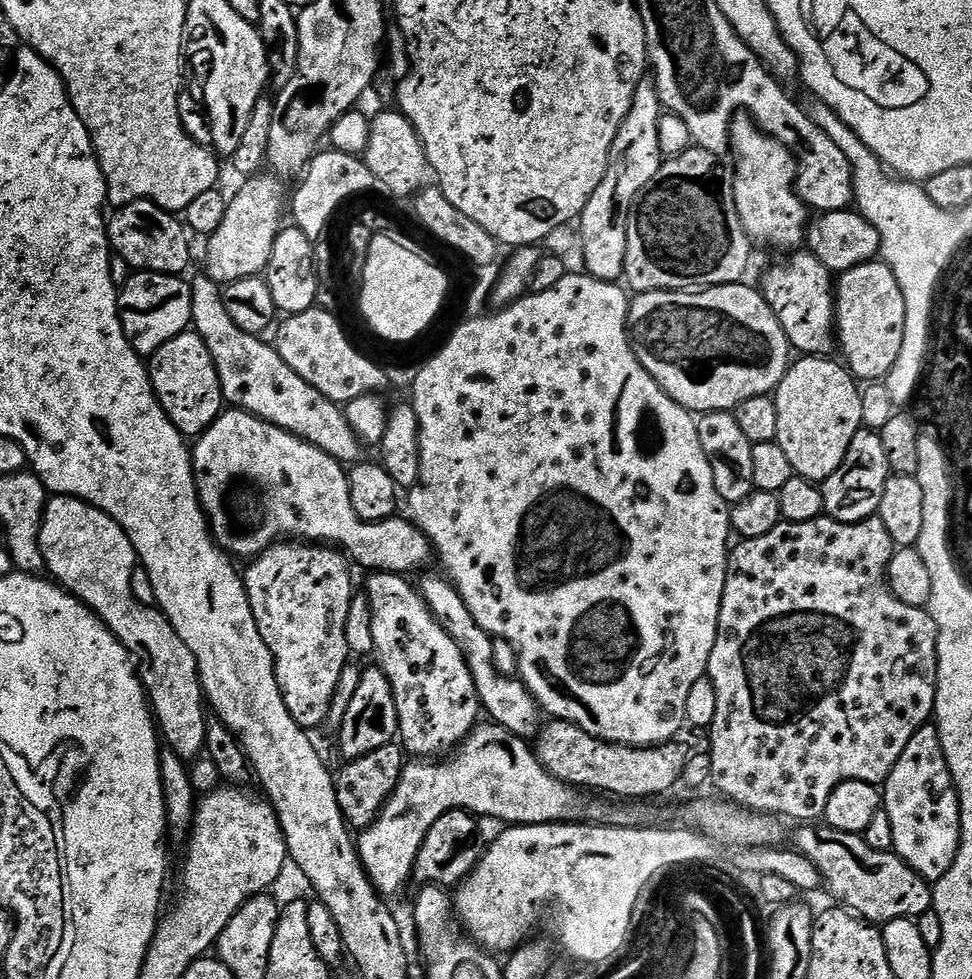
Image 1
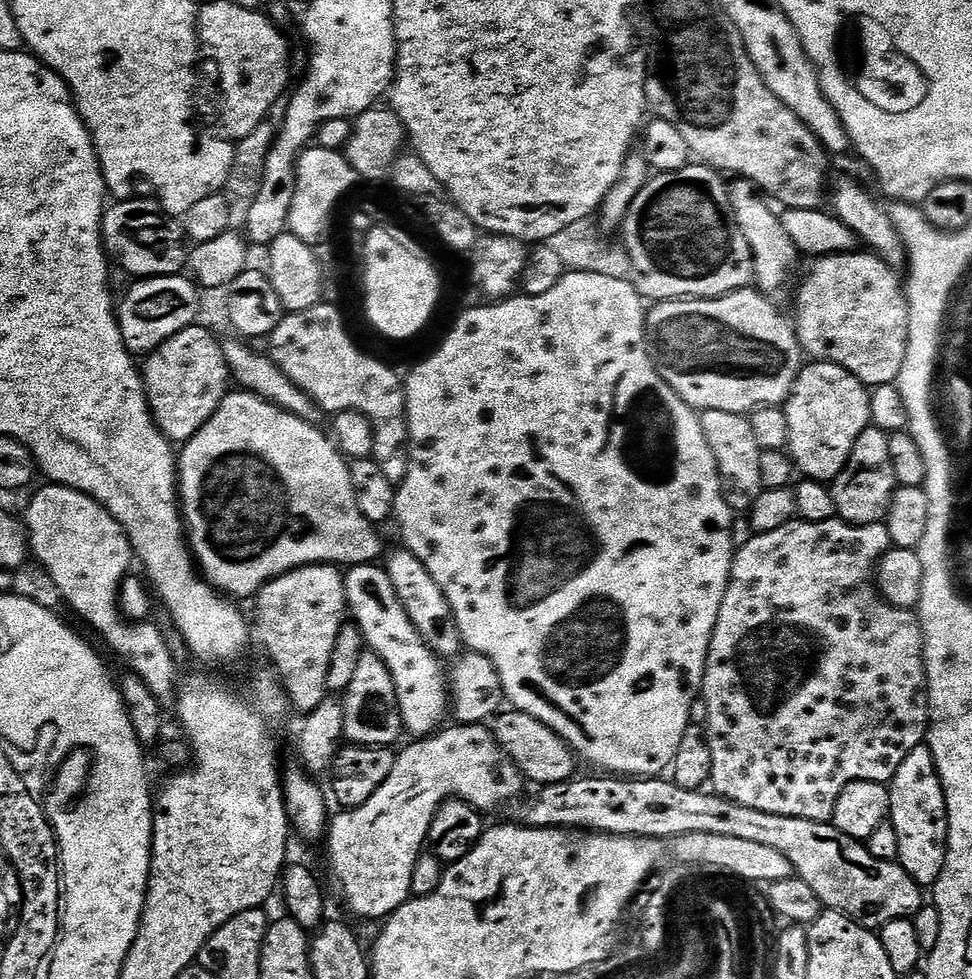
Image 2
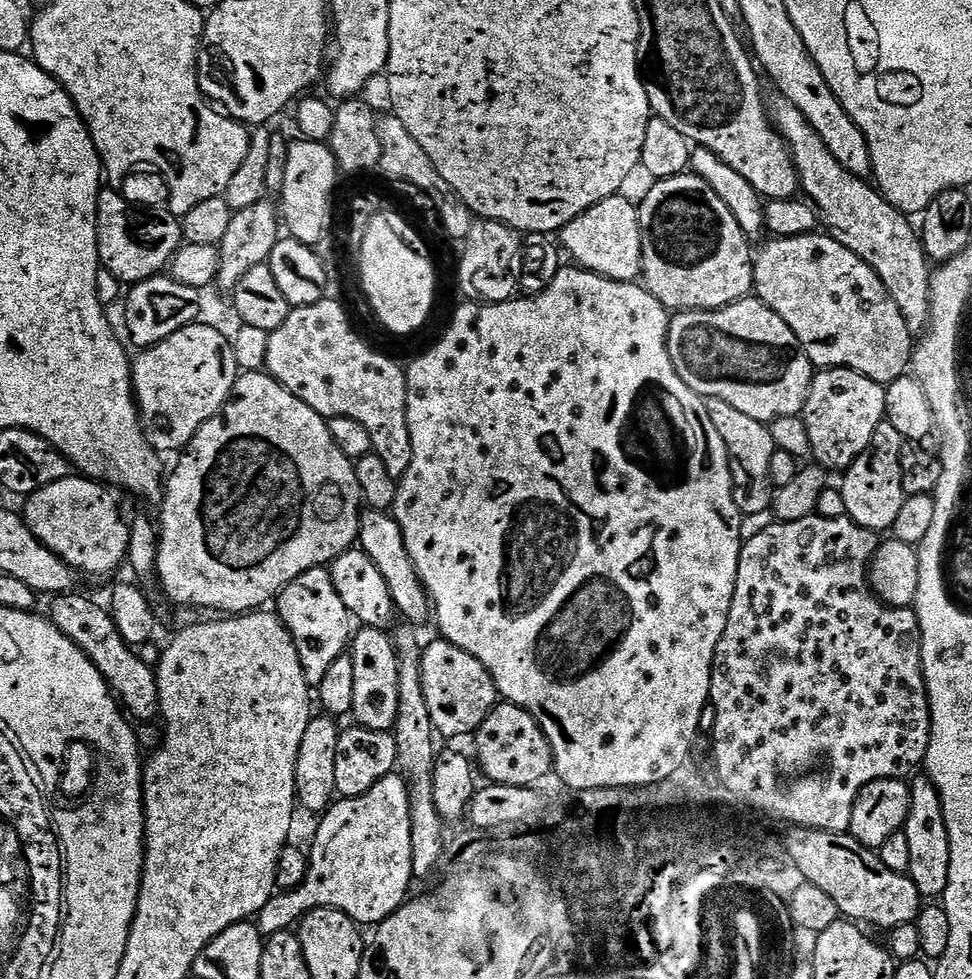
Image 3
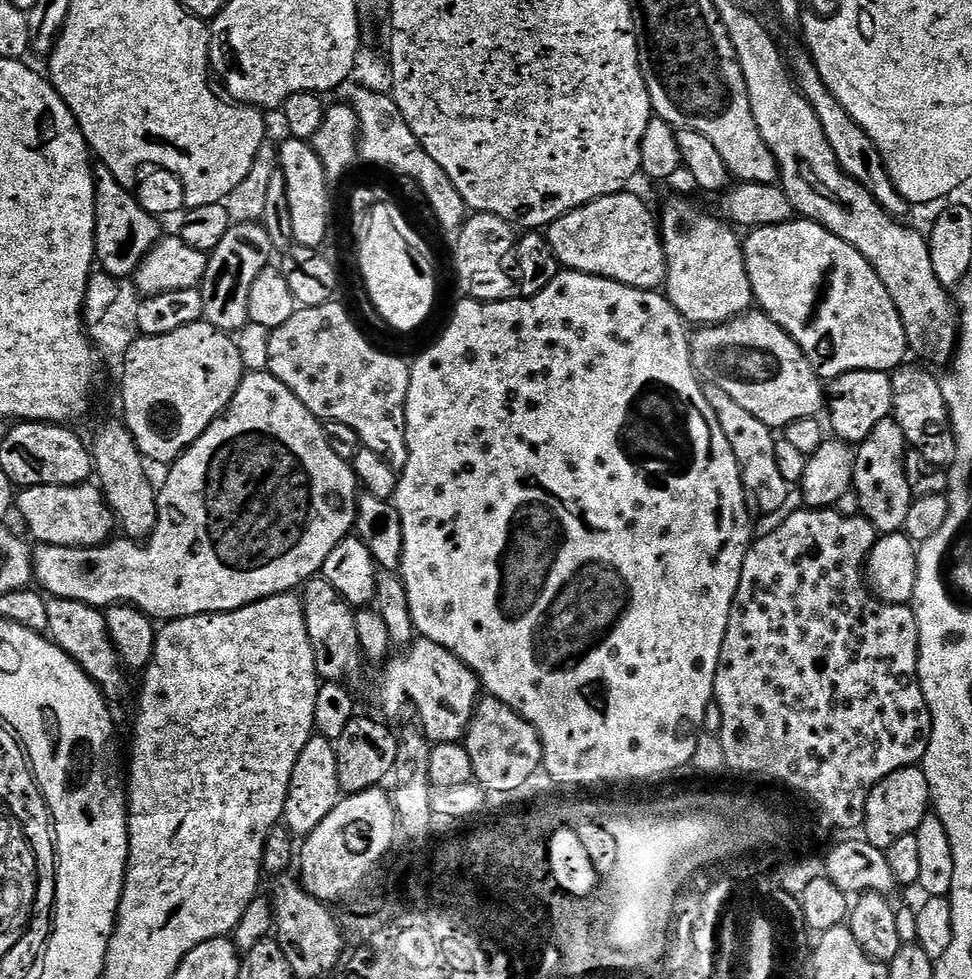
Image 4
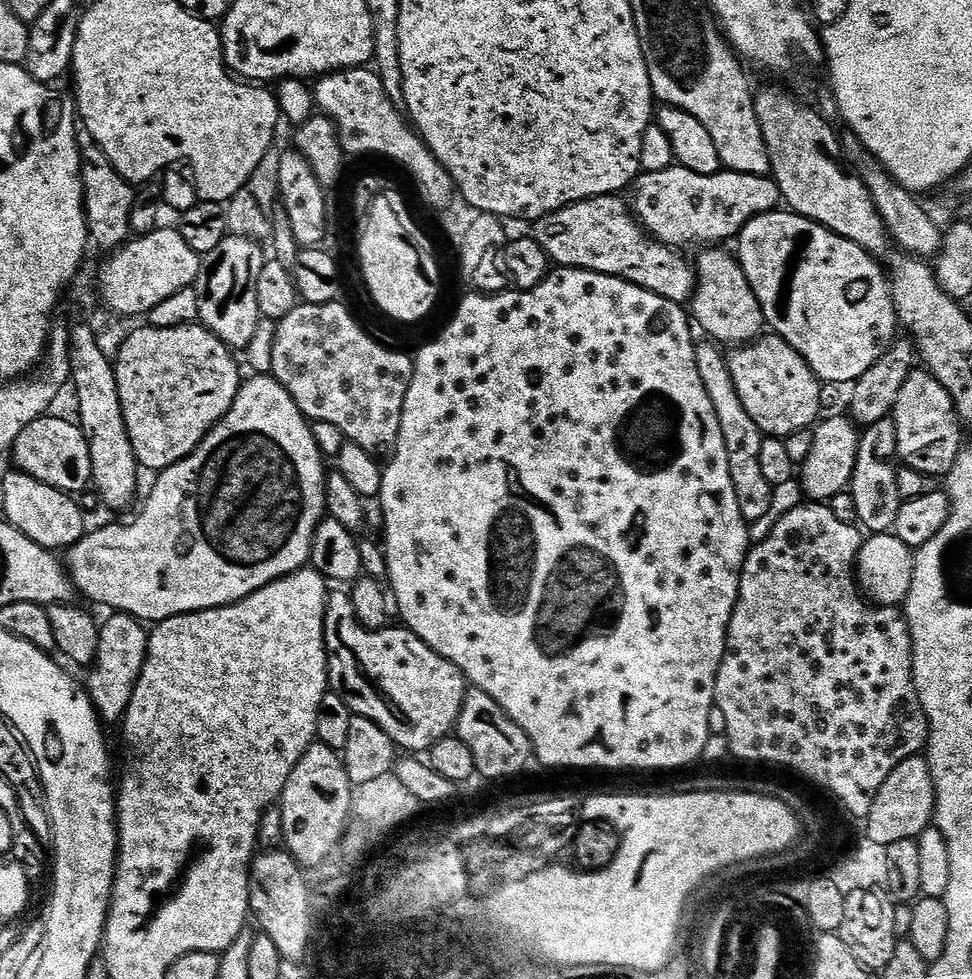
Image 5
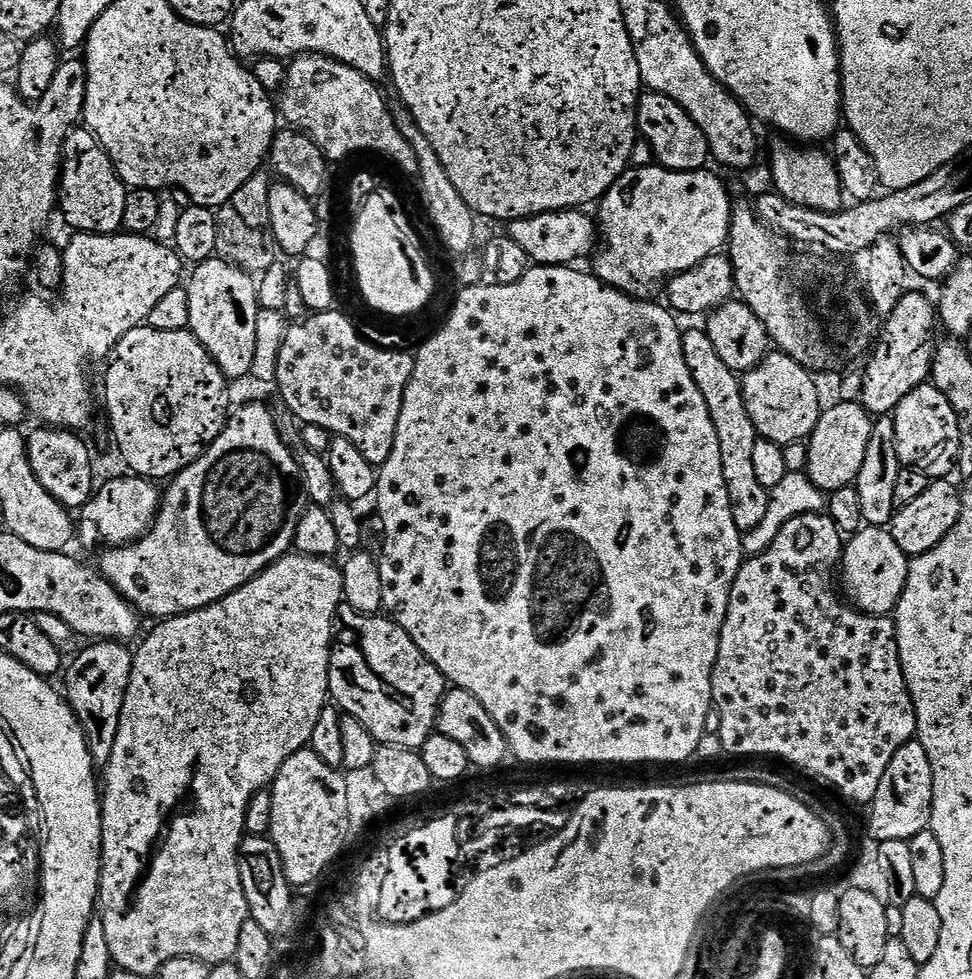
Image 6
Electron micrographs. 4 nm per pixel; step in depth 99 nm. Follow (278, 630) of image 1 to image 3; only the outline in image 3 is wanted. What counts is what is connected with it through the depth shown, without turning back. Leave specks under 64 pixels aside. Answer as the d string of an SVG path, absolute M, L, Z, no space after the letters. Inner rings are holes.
M327 567L311 568L282 589L274 601L275 611L292 636L298 658L304 667L309 685L318 686L326 678L326 670L338 657L345 655L350 644L349 613L343 609L342 598L334 590L331 571Z

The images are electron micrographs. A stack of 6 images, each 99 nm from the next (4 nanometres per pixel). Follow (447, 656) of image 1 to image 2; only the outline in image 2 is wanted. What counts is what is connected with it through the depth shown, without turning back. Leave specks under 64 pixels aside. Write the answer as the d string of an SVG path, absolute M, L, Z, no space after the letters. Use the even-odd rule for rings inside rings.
M379 563L351 565L344 577L344 589L348 595L348 608L350 613L352 612L351 619L362 630L365 645L380 655L394 678L404 732L407 735L410 734L409 737L412 738L433 735L445 723L445 721L443 722L444 715L448 716L450 712L449 673L445 669L440 669L441 657L433 652L432 647L424 640L414 622L408 617L387 571Z

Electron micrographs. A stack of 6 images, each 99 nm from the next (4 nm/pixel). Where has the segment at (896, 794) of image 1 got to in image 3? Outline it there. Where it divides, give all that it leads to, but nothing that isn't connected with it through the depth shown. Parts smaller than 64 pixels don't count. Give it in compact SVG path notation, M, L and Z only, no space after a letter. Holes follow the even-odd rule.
M927 778L915 780L910 784L910 814L902 829L910 846L910 866L906 875L912 879L914 886L918 886L921 897L940 898L943 897L946 882L950 878L950 838L944 825L940 792Z

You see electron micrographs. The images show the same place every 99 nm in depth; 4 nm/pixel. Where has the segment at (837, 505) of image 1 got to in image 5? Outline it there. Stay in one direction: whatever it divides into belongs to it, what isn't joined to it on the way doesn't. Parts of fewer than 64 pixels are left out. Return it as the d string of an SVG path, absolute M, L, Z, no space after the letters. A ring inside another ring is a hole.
M892 418L879 420L863 429L850 494L854 498L856 519L865 529L869 528L869 533L888 534L896 527L898 510L902 503L896 477L898 468L897 465L892 465L892 459L896 460L897 456L895 422Z

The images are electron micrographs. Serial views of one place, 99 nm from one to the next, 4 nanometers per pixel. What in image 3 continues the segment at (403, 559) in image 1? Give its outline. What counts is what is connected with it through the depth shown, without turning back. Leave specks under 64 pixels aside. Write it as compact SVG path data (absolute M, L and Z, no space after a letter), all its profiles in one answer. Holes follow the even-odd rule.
M259 370L260 372L248 372L245 374L237 375L234 386L232 387L232 395L229 396L227 404L220 409L216 415L211 416L206 423L198 430L188 447L183 449L180 461L176 464L176 469L172 472L172 477L167 477L166 483L162 488L162 499L160 504L160 520L158 519L158 531L160 549L157 551L157 566L156 576L158 577L159 587L162 589L163 595L173 600L176 604L193 604L196 608L213 608L213 613L216 614L243 614L256 609L267 602L275 601L280 592L290 582L294 582L294 578L298 578L306 570L311 568L322 568L331 565L332 561L337 560L339 556L346 551L349 551L357 543L360 534L360 513L362 511L362 501L358 495L356 486L356 470L353 461L346 458L346 454L342 454L342 450L338 450L338 446L334 446L334 438L330 438L330 430L328 429L328 420L323 416L319 416L314 410L310 410L310 406L306 406L306 402L302 402L302 398L294 398L294 394L290 394L290 390L283 388L274 377L269 376L267 371Z

